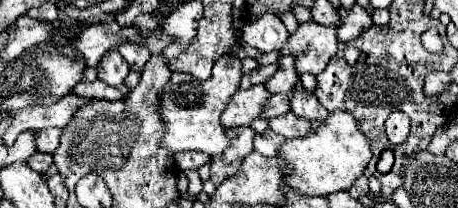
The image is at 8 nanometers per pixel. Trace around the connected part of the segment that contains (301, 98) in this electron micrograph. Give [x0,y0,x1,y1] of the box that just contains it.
[291,81,329,123]

